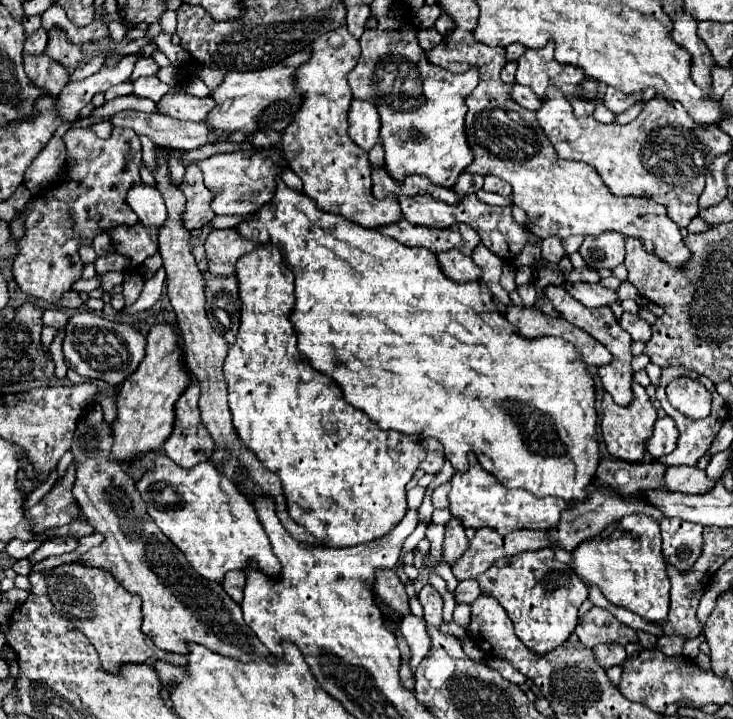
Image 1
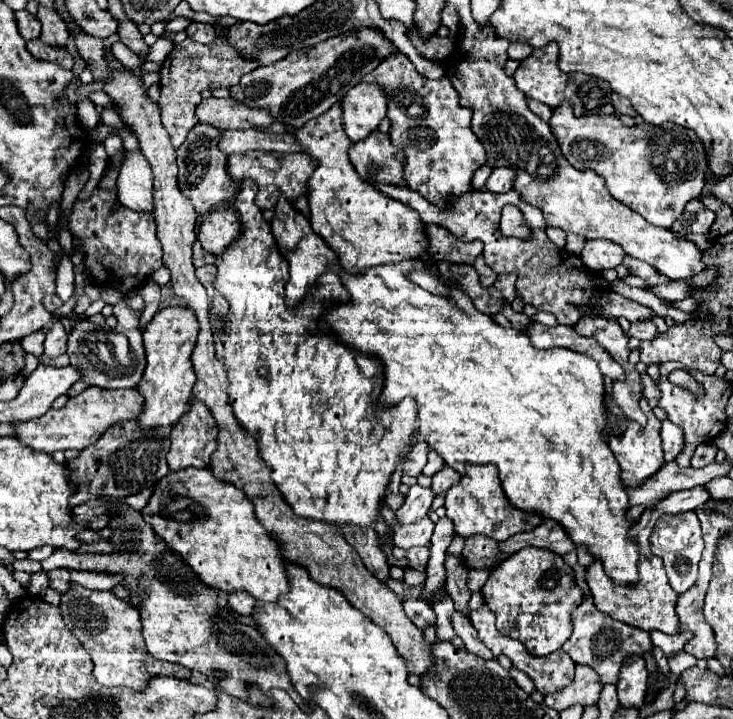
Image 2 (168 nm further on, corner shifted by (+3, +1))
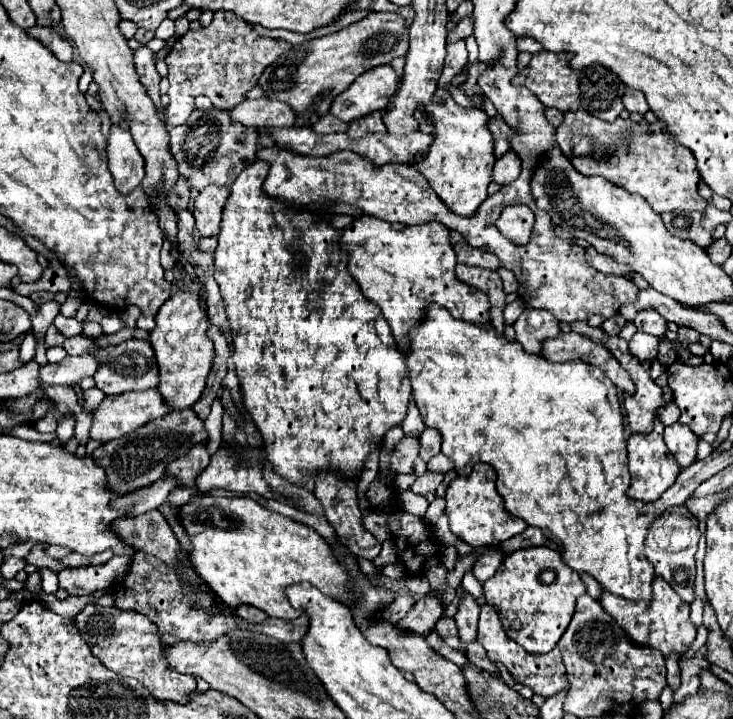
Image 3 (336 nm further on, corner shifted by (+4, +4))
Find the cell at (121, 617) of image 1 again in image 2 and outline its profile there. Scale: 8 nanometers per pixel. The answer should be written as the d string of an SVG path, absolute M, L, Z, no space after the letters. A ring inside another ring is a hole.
M71 583L71 587L61 595L61 615L69 631L81 641L85 651L91 655L95 663L95 679L105 687L129 687L135 691L143 691L145 683L153 675L173 675L179 679L189 679L189 669L181 665L169 665L165 661L157 661L147 649L141 635L139 611L113 595L111 591L93 591L83 585Z

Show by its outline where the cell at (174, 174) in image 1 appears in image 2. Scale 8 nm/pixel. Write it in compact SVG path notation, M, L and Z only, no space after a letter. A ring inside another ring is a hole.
M191 39L177 43L159 71L159 75L161 75L161 99L159 99L161 121L171 137L171 143L175 143L175 145L183 143L189 129L193 129L193 125L197 125L195 107L201 101L203 89L237 85L241 75L255 69L255 67L257 67L257 63L243 59L223 39L217 39L211 45L201 45L201 43L195 43Z

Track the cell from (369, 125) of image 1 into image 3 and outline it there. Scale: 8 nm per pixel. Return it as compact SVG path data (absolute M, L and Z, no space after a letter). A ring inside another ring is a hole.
M390 64L376 66L368 70L368 74L356 78L356 82L352 82L352 86L344 90L336 102L332 102L330 112L344 122L352 122L374 110L384 110L396 90L398 74L394 68Z

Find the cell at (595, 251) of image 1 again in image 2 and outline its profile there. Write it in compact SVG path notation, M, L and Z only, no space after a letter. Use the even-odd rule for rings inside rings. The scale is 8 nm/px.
M589 239L581 251L581 259L583 263L601 273L605 269L615 269L625 257L625 251L621 249L621 245L611 243L611 241L601 241L601 239Z

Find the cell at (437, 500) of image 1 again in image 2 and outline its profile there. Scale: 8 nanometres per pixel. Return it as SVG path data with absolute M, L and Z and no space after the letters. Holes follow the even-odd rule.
M445 465L439 473L435 473L435 475L433 475L431 489L433 489L433 493L435 493L435 495L441 495L441 493L445 493L451 485L455 485L459 479L461 479L461 475L459 475L455 469L451 469L451 467L447 467L447 465Z

